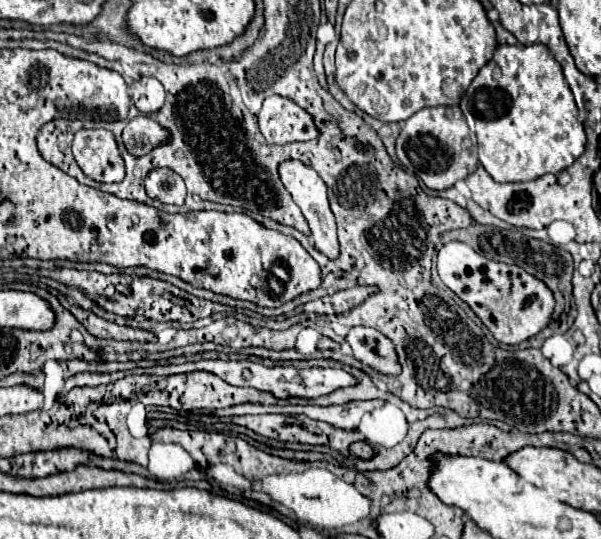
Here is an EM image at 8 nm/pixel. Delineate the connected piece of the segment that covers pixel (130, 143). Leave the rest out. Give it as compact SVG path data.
M139 115L123 129L123 143L131 155L145 155L167 139L167 131L151 117Z

